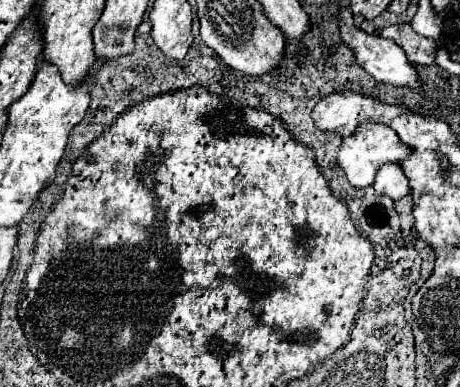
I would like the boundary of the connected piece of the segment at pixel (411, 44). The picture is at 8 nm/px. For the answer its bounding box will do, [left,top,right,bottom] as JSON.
[380,23,436,65]

